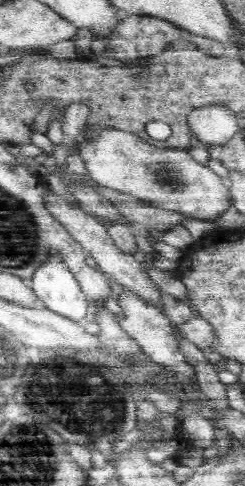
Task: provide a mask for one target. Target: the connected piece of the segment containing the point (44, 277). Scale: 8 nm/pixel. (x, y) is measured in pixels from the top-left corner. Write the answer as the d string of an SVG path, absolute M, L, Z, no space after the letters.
M52 256L49 262L36 268L29 279L38 297L38 304L71 320L84 323L89 301L69 267Z

